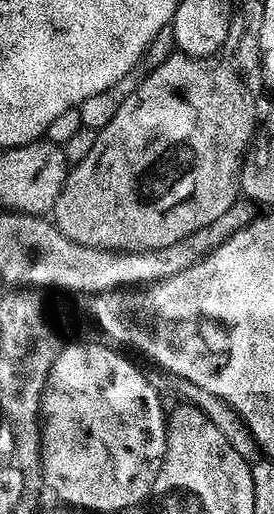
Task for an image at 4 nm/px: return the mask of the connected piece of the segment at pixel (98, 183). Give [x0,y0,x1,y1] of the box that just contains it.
[53,54,257,252]

